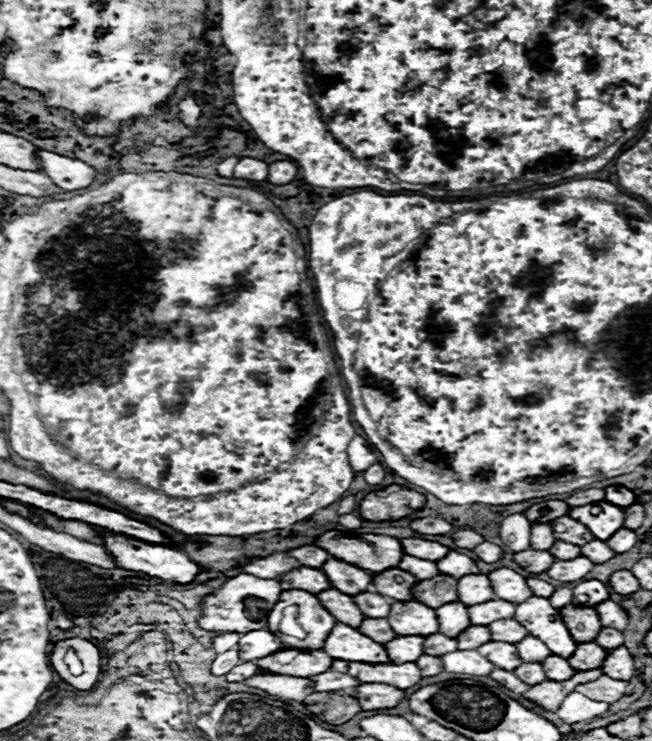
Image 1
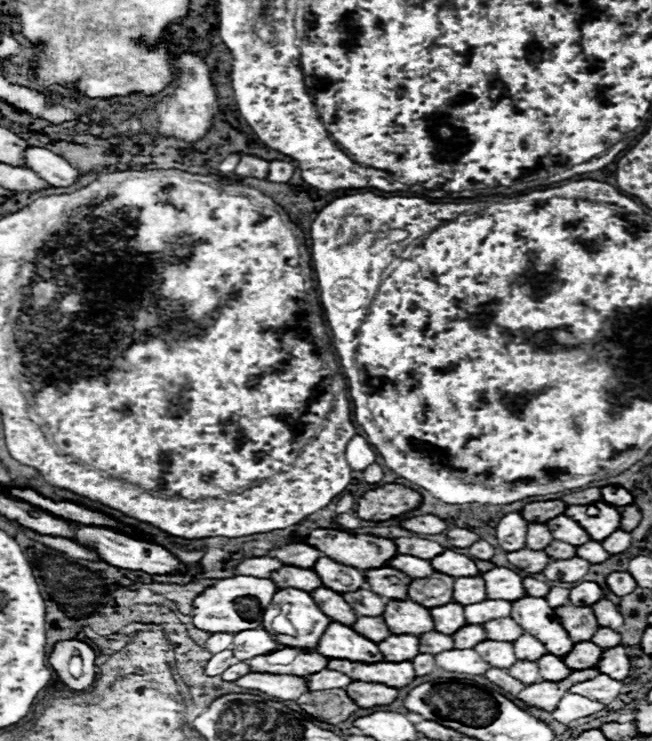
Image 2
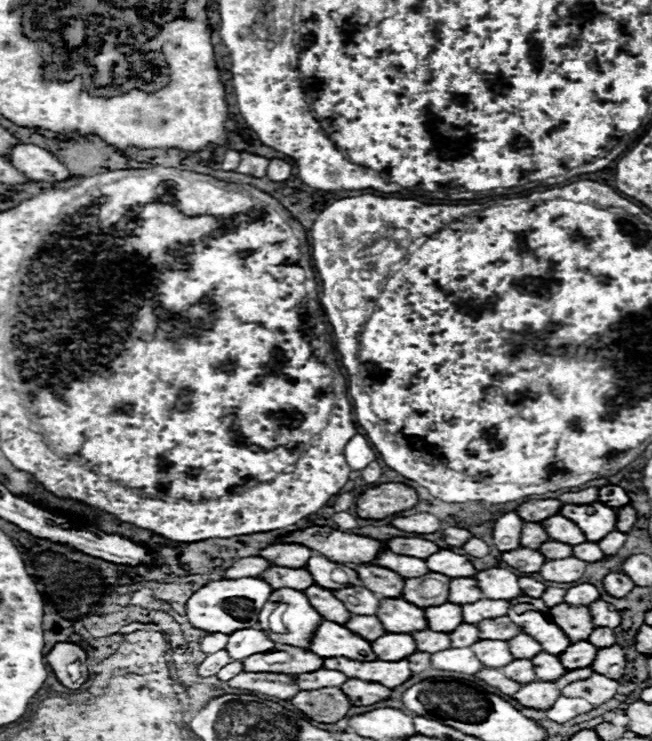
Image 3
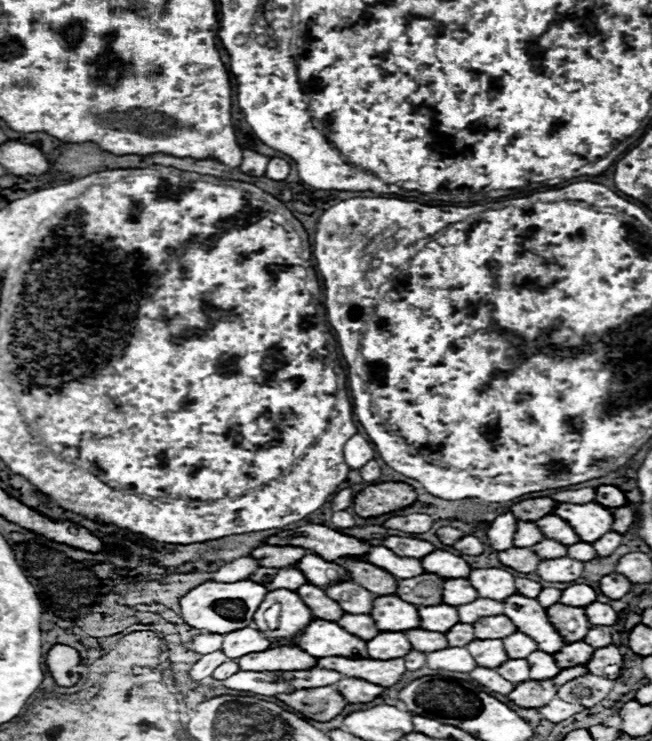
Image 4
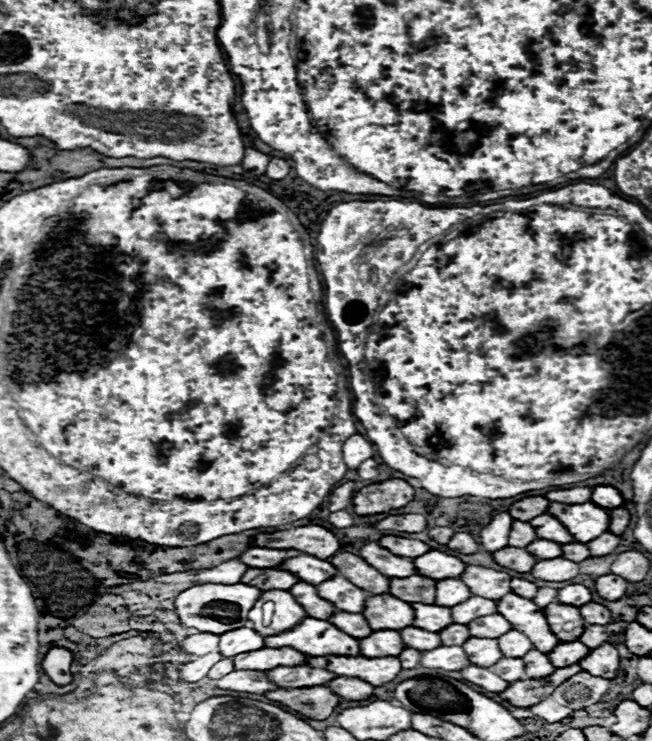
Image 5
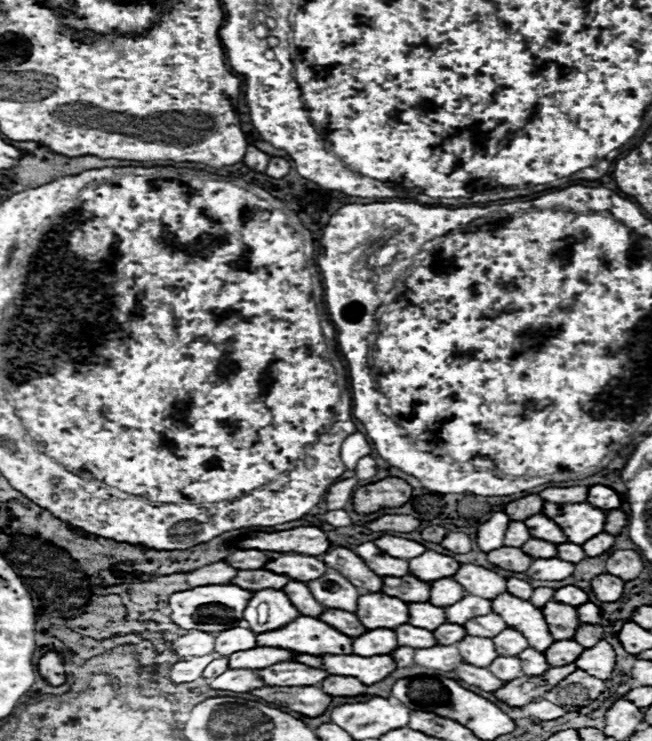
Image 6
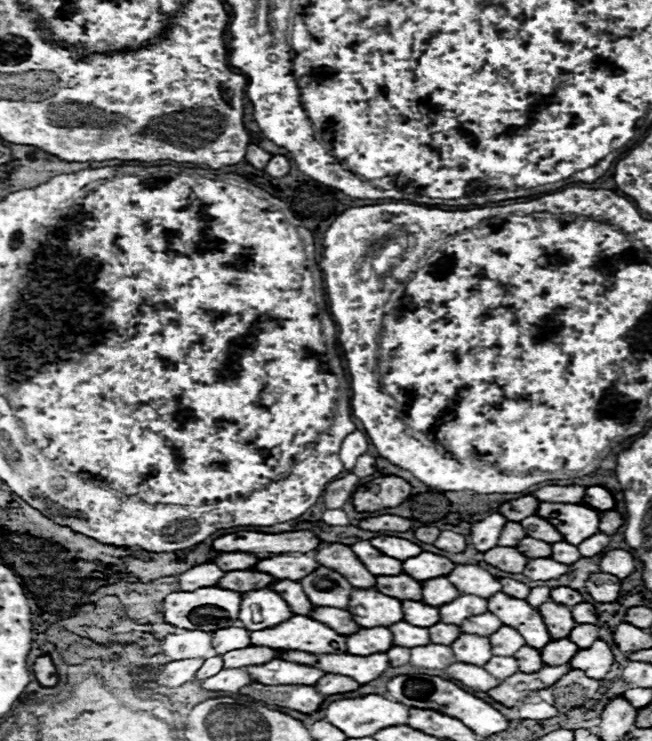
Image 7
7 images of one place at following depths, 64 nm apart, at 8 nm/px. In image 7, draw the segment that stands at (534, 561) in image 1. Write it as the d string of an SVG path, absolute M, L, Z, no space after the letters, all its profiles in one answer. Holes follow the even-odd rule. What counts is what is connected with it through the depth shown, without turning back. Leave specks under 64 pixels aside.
M496 546L488 552L484 552L484 560L504 572L512 572L512 574L520 574L524 572L524 566L528 564L528 558L524 558L516 548L502 548Z

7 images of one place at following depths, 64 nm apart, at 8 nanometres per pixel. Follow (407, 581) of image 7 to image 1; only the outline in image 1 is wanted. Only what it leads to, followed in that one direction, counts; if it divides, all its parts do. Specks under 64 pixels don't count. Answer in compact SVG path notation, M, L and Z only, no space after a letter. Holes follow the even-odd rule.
M446 574L434 576L430 580L422 580L414 588L414 596L418 602L430 606L430 608L440 608L442 604L456 602L458 600L458 580Z

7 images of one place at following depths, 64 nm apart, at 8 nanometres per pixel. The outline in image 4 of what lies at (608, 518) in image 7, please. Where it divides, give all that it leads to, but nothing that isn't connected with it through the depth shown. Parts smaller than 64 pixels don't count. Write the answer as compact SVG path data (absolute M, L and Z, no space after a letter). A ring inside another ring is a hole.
M620 506L616 510L612 510L614 514L614 524L612 524L612 530L624 534L630 530L632 522L634 522L634 510L630 506Z

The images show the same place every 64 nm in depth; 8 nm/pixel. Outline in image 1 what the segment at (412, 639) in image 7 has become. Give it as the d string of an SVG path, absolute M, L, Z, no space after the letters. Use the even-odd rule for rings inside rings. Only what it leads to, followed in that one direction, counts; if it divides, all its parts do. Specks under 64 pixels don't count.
M432 634L424 638L424 654L432 654L432 656L444 656L448 652L458 650L458 642L456 638L448 638L442 634Z

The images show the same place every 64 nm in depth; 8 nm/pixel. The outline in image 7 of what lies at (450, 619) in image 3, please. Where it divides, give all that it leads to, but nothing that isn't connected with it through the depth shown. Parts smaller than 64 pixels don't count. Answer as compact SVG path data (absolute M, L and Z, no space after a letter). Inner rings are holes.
M404 600L404 620L408 620L410 624L416 624L416 626L424 626L424 628L430 628L432 624L438 624L440 622L440 612L438 608L434 606L428 606L428 604L422 604L422 602L414 602L414 600Z

